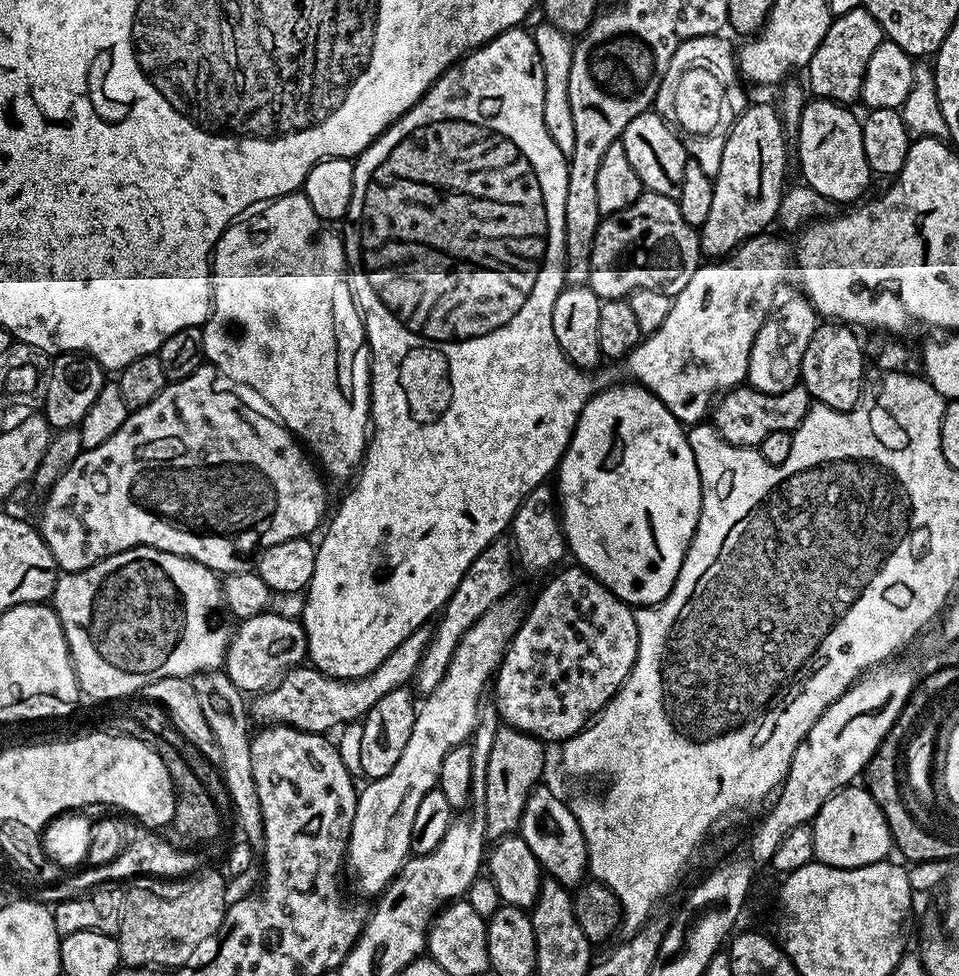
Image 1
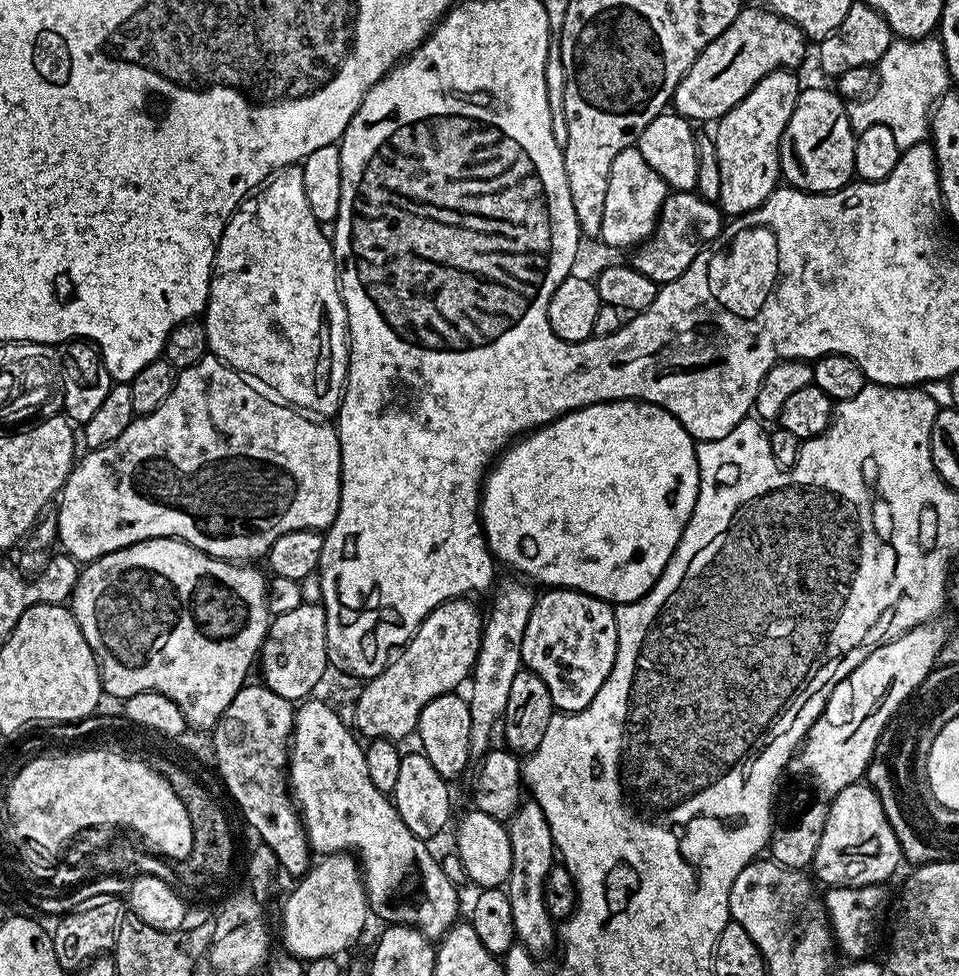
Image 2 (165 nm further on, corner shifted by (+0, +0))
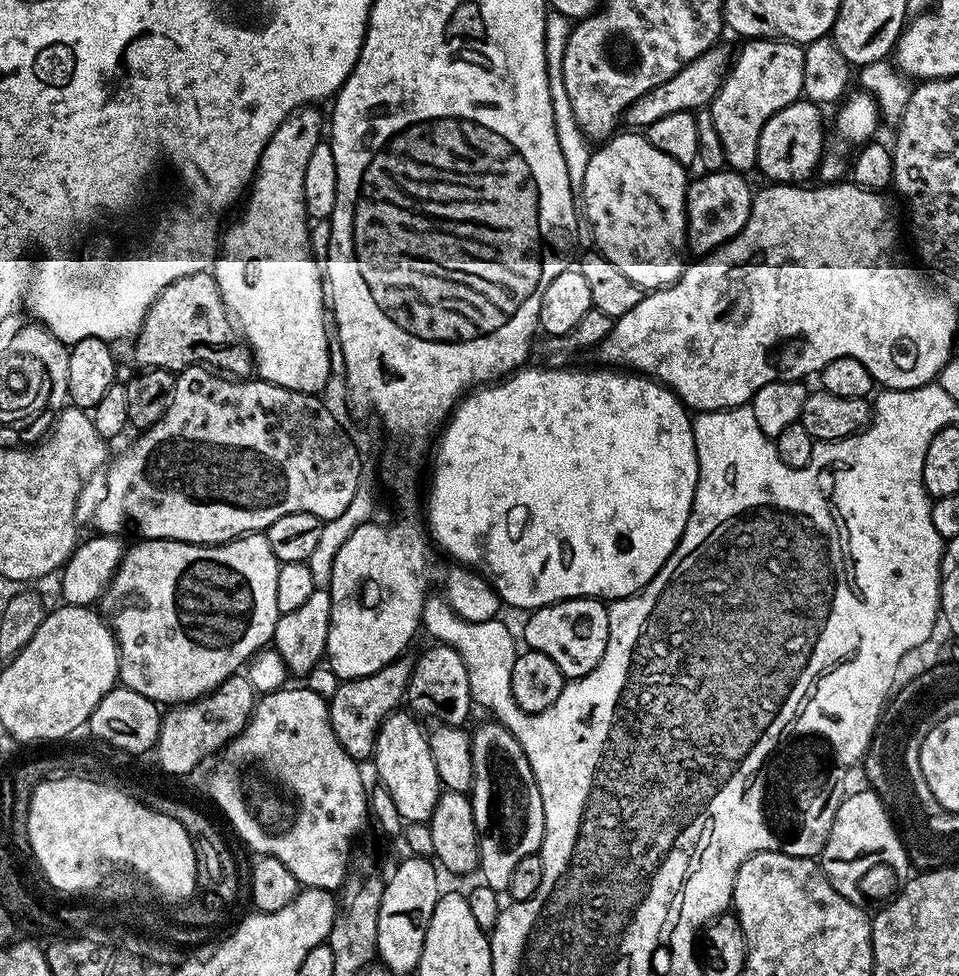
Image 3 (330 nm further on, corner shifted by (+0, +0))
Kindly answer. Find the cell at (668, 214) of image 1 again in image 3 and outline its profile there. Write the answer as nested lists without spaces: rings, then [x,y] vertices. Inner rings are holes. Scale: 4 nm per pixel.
[[[725,170],[704,172],[688,185],[686,214],[688,215],[687,251],[693,257],[703,258],[732,240],[746,226],[752,209],[754,188],[748,185],[747,175]]]

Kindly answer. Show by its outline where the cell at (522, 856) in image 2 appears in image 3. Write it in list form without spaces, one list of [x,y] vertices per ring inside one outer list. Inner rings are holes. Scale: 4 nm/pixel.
[[[491,722],[492,724],[484,724],[477,732],[471,733],[472,738],[472,786],[470,789],[470,799],[472,801],[472,809],[474,810],[474,826],[478,834],[478,850],[480,851],[480,867],[479,875],[482,882],[486,886],[490,886],[498,894],[507,893],[510,886],[510,878],[514,875],[514,870],[518,867],[518,862],[522,862],[522,858],[534,856],[539,853],[542,846],[542,834],[544,833],[544,815],[542,814],[542,794],[538,794],[538,786],[534,778],[534,770],[530,770],[530,762],[526,758],[526,754],[522,750],[522,746],[514,738],[514,734],[510,734],[510,730],[505,728],[499,722]]]

